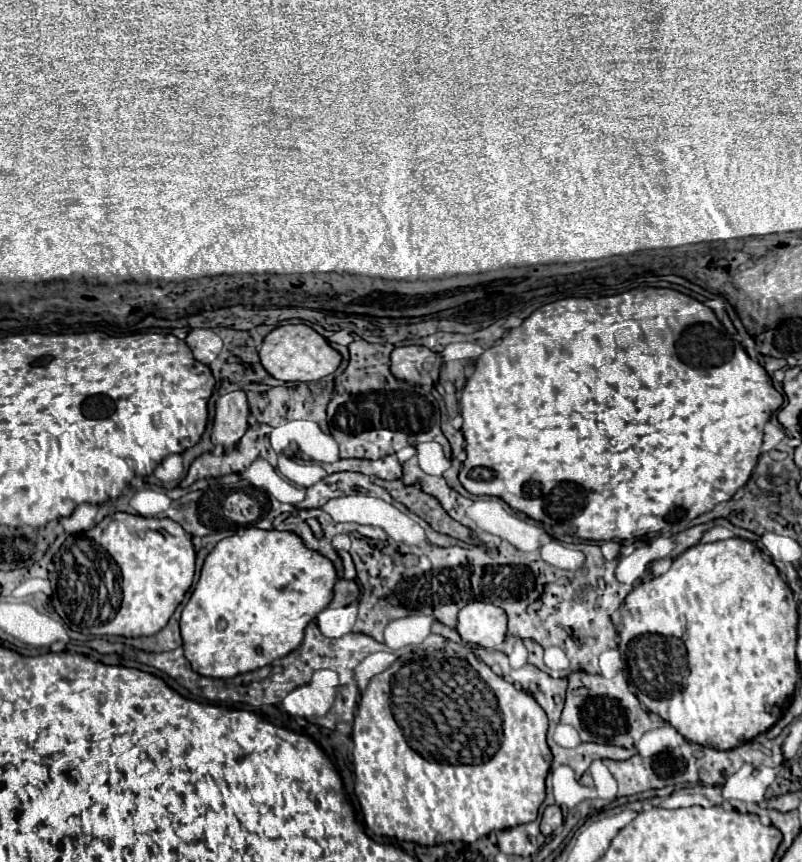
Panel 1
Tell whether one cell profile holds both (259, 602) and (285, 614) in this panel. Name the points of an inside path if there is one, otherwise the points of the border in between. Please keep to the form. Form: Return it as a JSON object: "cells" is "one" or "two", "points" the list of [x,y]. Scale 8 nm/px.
{"cells":"one","points":[[269,615]]}

